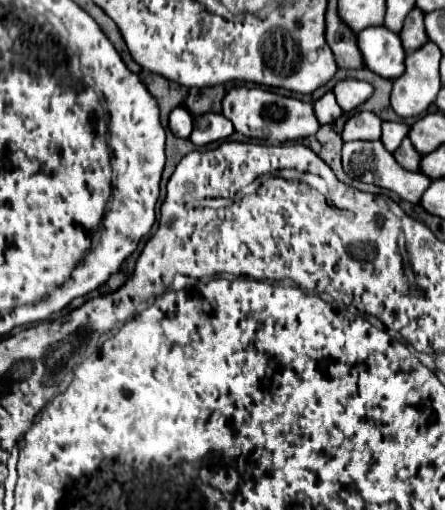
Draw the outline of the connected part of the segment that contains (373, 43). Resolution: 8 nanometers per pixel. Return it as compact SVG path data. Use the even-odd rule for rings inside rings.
M383 25L363 29L357 35L359 49L365 59L365 67L385 79L397 79L405 73L405 49L399 33L385 29Z

